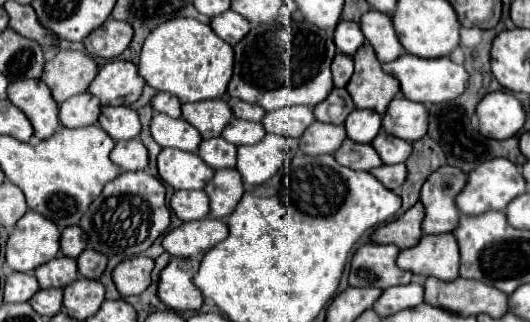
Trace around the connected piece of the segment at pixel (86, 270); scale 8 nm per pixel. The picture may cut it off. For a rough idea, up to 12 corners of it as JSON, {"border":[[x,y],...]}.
{"border":[[91,248],[79,258],[83,278],[99,278],[107,258]]}

